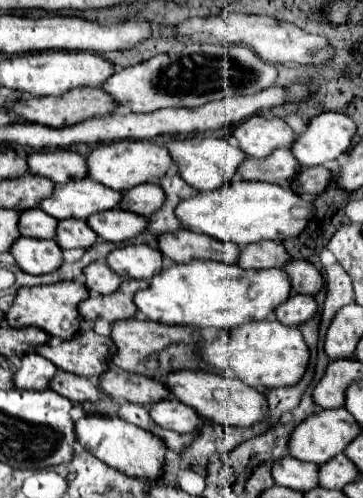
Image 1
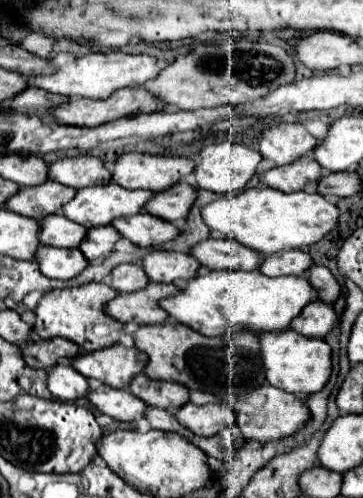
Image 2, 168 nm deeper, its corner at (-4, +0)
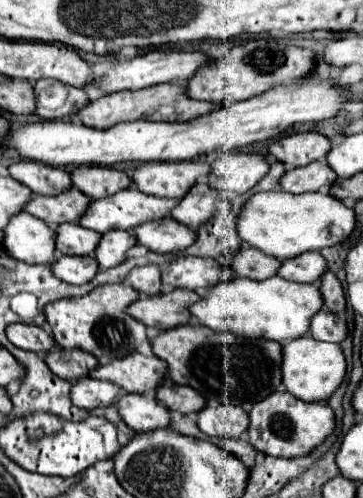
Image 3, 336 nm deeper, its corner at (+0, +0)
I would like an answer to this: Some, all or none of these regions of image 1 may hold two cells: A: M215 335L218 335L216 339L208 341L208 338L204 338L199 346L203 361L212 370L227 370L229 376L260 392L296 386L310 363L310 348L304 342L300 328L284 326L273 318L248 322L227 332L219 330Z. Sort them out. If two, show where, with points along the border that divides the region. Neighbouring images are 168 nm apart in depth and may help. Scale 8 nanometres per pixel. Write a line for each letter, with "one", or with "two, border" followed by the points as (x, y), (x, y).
A: one

